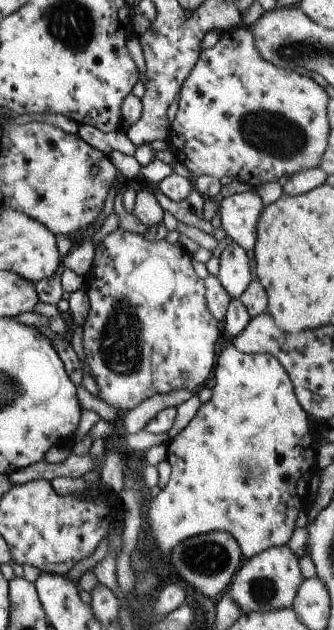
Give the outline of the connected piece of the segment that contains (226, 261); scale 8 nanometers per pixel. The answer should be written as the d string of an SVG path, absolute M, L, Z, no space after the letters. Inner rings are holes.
M231 243L222 250L219 261L215 278L231 299L239 299L251 280L248 256L238 244Z

